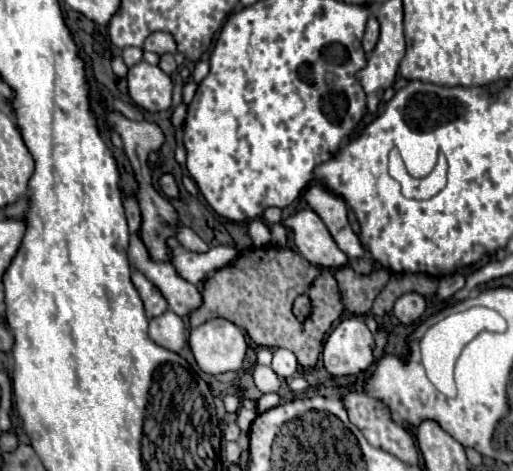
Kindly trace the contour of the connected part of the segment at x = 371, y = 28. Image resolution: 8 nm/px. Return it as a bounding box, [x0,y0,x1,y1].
[362,17,380,53]

